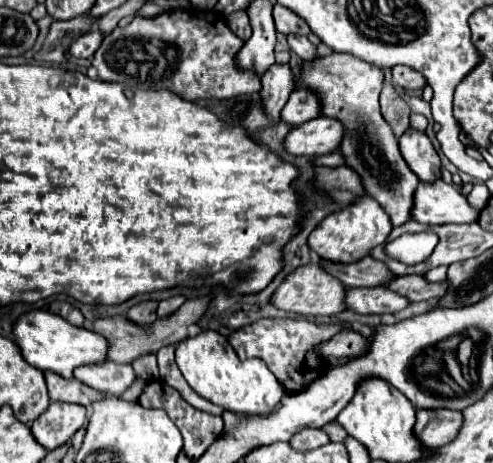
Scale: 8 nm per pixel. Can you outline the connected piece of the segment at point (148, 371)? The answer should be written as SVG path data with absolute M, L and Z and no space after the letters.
M143 356L143 358L135 360L133 362L133 370L135 370L137 378L143 378L143 380L155 380L155 378L159 378L157 358L155 356Z

